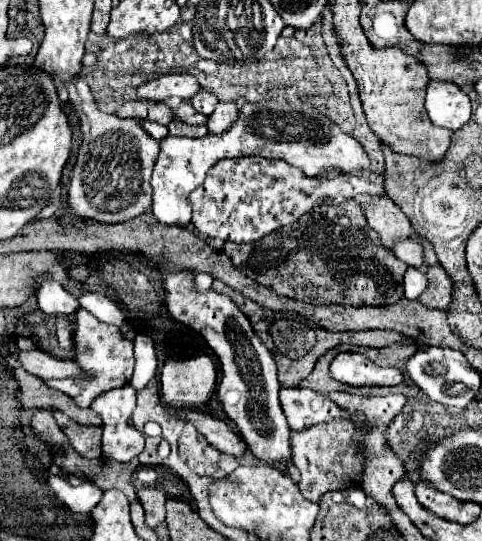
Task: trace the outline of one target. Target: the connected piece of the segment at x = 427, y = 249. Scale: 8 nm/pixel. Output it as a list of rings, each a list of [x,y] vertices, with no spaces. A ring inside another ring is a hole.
[[[420,237],[420,243],[422,243],[422,247],[424,247],[424,265],[426,265],[426,267],[430,267],[430,265],[440,265],[440,261],[438,261],[434,249],[432,249],[432,243],[428,243],[424,237]]]

